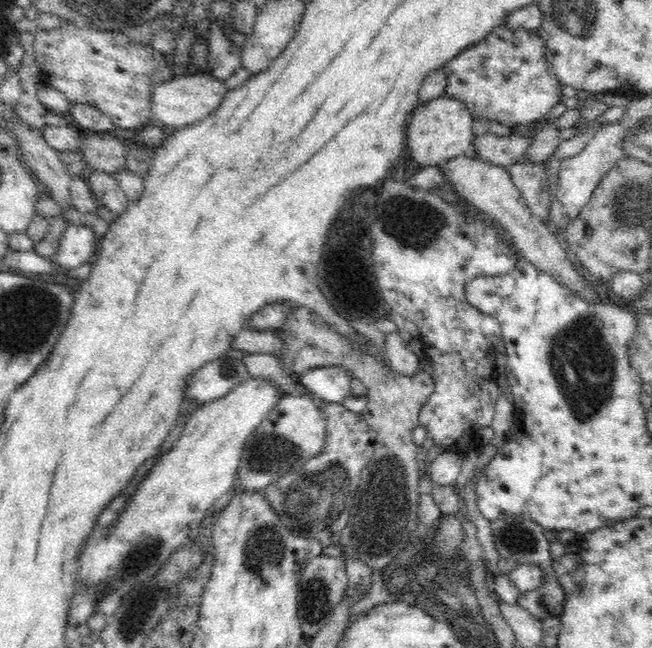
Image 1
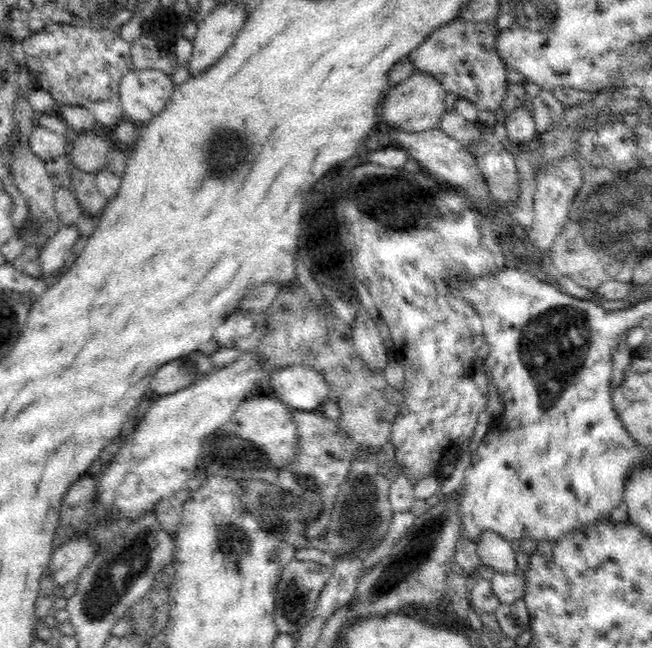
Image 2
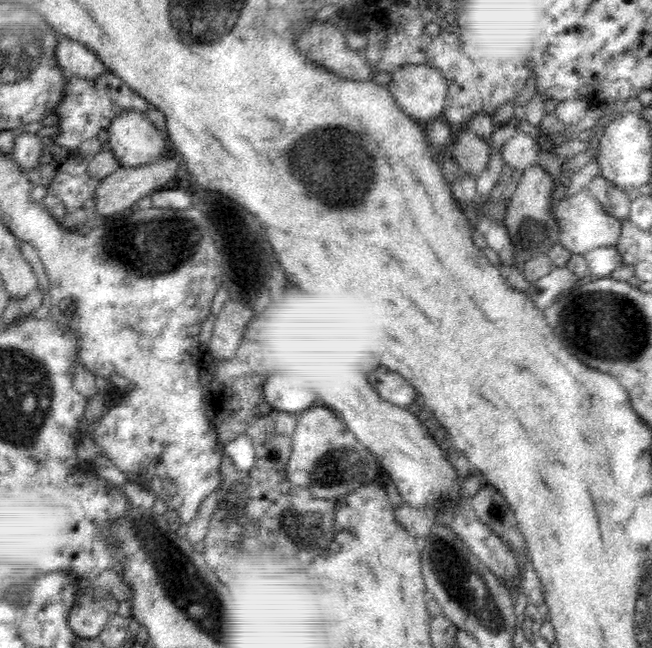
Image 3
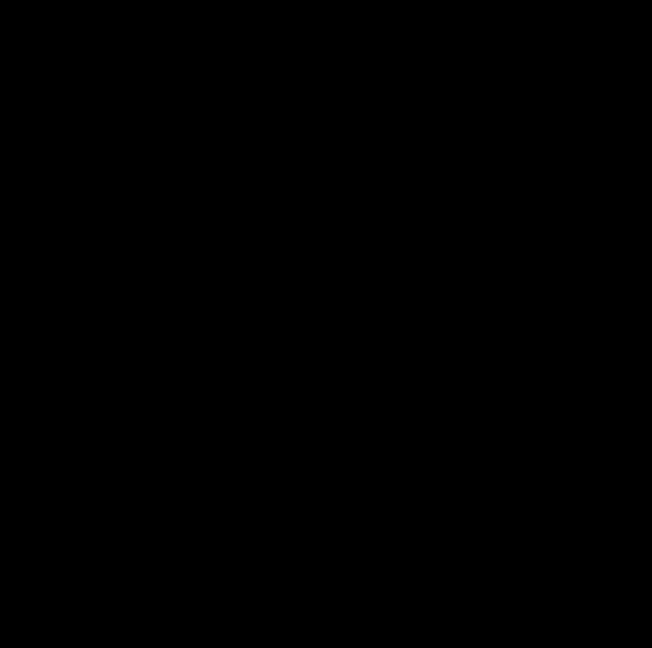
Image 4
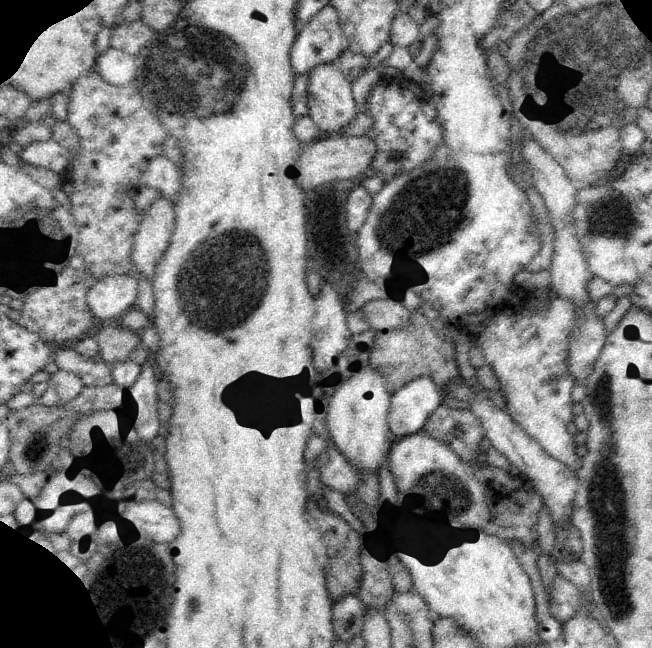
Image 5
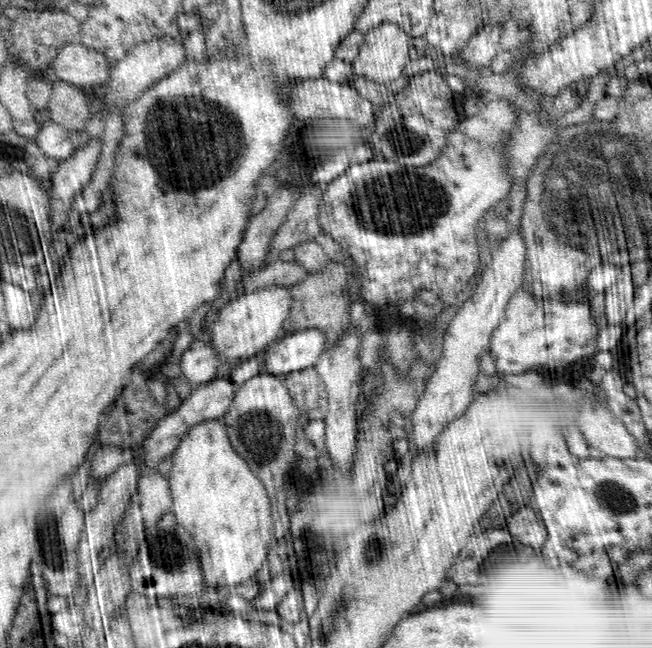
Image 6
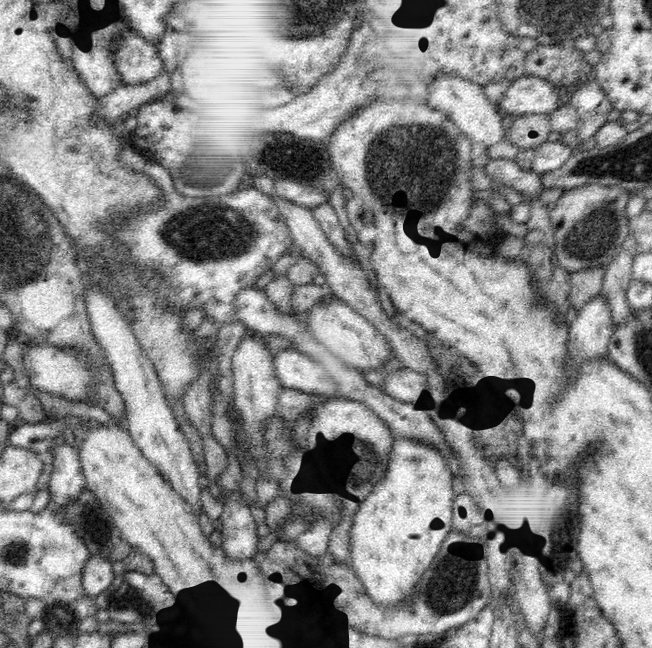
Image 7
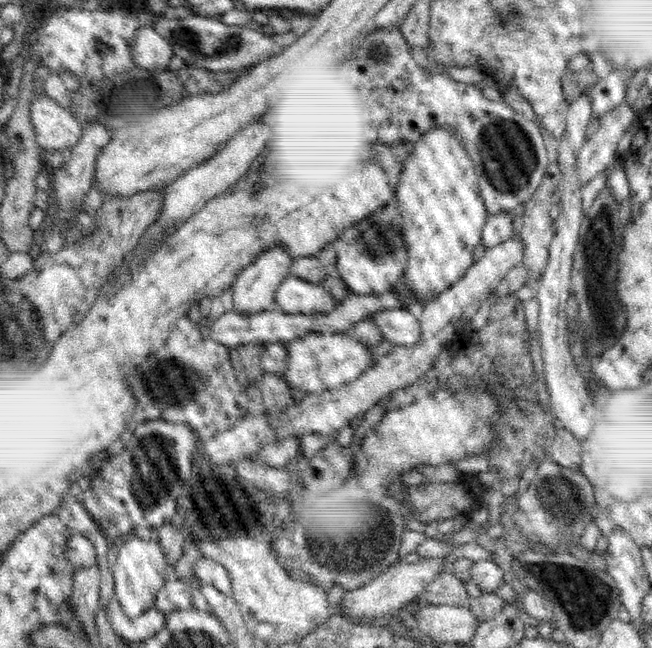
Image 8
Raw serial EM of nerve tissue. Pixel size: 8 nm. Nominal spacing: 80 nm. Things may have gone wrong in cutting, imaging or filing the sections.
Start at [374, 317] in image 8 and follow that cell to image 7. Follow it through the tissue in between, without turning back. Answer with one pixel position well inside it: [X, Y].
[404, 385]

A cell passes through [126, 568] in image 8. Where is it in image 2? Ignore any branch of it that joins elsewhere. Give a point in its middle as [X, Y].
[416, 104]

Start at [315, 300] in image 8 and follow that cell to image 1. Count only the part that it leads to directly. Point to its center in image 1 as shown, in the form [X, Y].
[331, 384]

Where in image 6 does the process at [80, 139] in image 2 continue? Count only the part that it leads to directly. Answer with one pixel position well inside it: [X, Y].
[70, 107]

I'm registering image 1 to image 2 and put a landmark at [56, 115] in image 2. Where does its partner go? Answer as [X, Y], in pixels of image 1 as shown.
[68, 114]

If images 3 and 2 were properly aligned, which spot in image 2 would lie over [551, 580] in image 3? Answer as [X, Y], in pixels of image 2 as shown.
[30, 572]

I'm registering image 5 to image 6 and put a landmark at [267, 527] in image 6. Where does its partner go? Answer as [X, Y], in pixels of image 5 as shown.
[511, 557]

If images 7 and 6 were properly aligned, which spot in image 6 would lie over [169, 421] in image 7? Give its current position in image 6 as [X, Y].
[432, 382]

